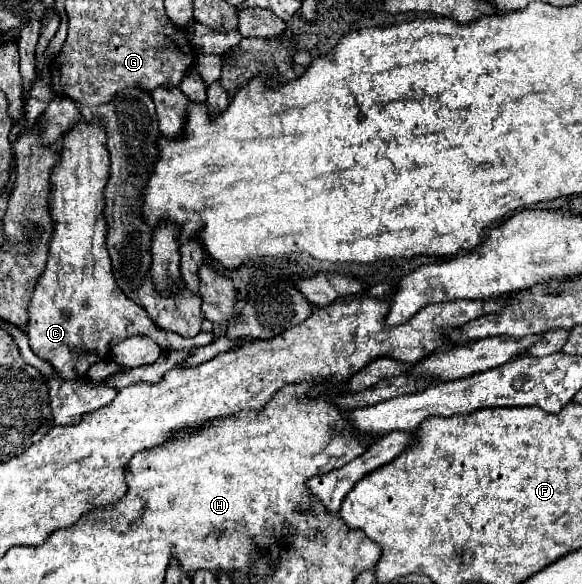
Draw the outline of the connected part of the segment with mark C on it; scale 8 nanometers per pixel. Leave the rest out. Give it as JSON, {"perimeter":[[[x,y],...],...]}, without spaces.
{"perimeter":[[[81,122],[73,130],[65,134],[63,150],[61,150],[61,162],[53,168],[51,182],[51,218],[53,218],[53,238],[49,242],[49,260],[43,276],[39,278],[35,286],[35,294],[29,304],[29,322],[27,322],[27,336],[31,350],[51,362],[55,370],[59,372],[61,380],[49,380],[49,398],[51,398],[51,412],[55,424],[77,424],[85,412],[99,410],[107,404],[111,404],[117,396],[117,390],[111,386],[99,386],[87,380],[85,372],[91,364],[101,362],[107,358],[109,348],[113,342],[125,340],[129,336],[149,336],[153,342],[157,342],[163,350],[191,350],[197,346],[207,346],[215,340],[213,332],[199,332],[193,338],[181,338],[175,332],[167,332],[157,328],[143,306],[127,298],[115,284],[113,270],[111,270],[111,258],[105,248],[105,232],[107,224],[103,218],[103,188],[109,178],[109,152],[105,148],[105,132],[101,124],[89,124]]]}

